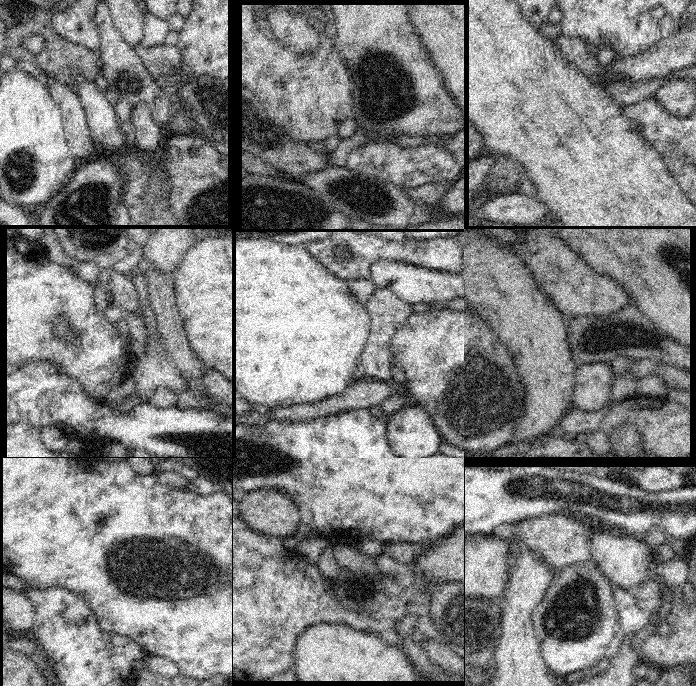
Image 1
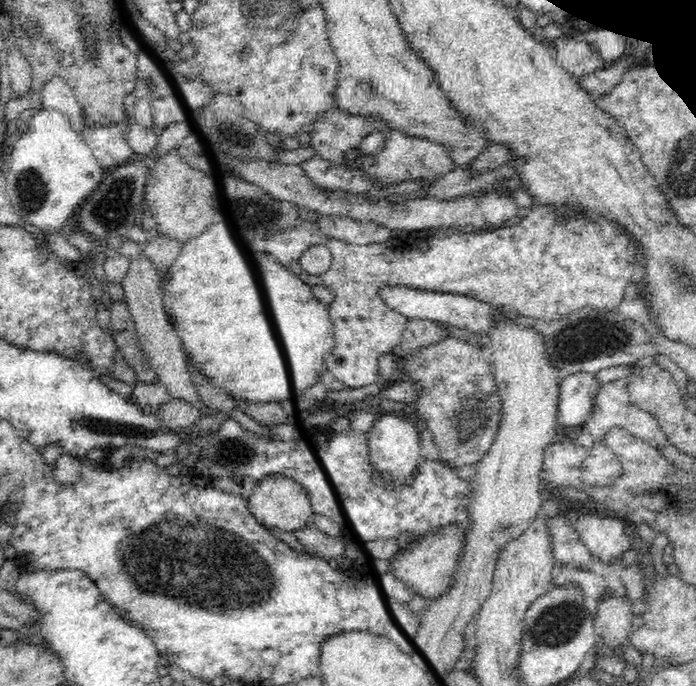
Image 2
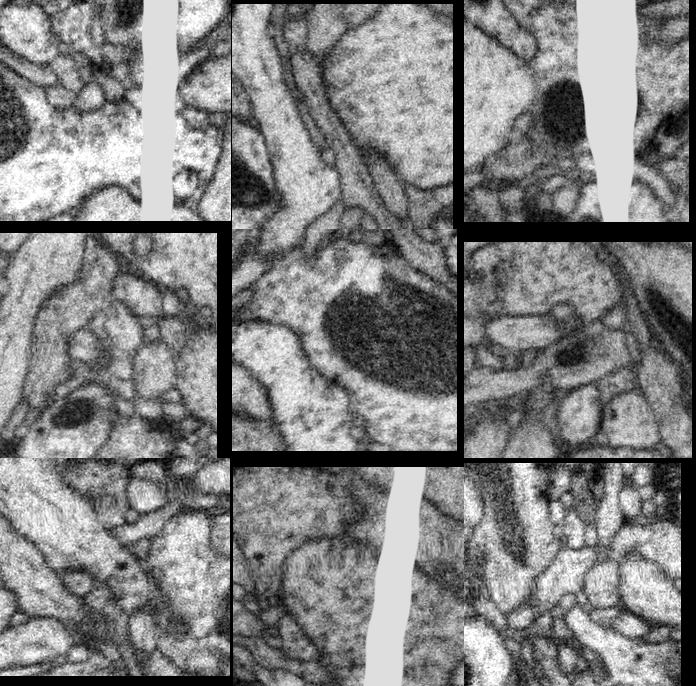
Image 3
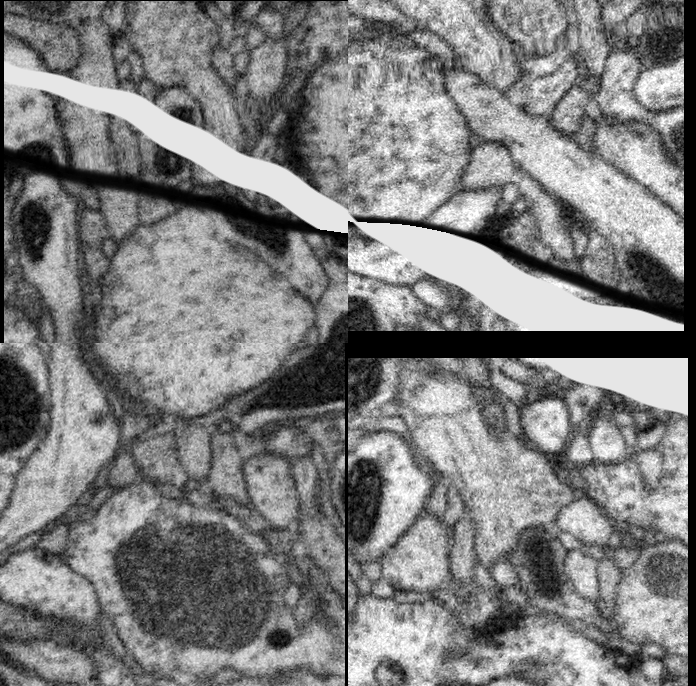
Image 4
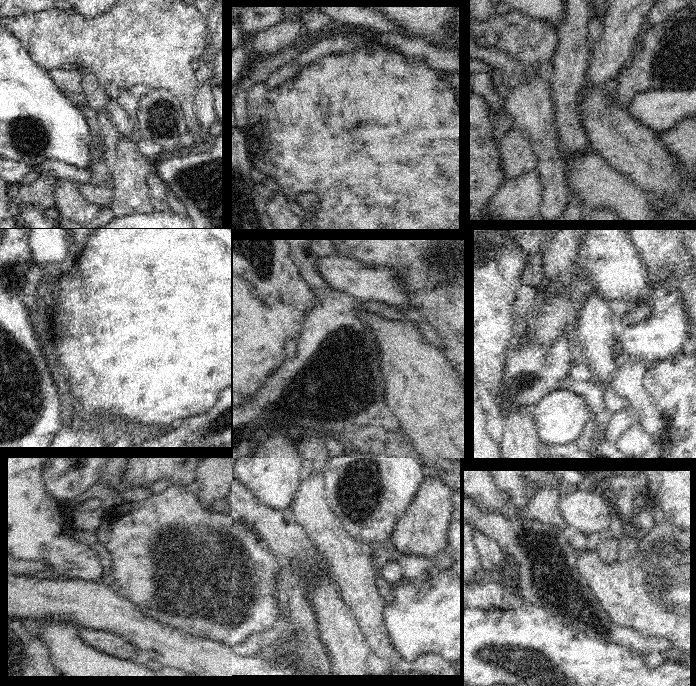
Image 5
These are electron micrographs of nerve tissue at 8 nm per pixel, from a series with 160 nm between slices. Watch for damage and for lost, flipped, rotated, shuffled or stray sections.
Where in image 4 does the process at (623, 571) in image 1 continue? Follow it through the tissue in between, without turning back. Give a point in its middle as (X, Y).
(587, 521)

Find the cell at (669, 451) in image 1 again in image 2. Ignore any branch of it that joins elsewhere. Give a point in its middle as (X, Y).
(613, 407)

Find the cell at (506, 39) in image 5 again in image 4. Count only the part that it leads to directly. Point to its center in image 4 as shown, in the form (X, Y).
(542, 17)

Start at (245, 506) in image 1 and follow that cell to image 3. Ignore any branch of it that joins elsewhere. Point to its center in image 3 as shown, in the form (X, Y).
(27, 30)

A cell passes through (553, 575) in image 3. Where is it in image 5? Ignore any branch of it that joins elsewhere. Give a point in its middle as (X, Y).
(43, 193)

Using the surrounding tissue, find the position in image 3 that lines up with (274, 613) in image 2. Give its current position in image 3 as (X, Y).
(13, 153)

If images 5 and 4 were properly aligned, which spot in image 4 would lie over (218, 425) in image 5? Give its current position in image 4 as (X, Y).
(213, 430)

